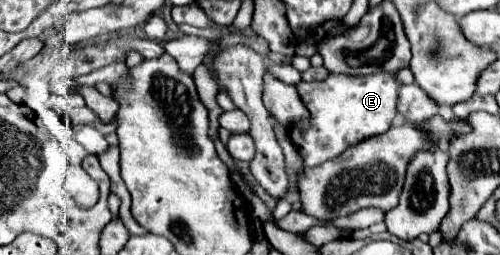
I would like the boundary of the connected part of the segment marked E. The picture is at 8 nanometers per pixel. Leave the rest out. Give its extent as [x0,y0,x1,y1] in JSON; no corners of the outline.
[287,73,397,167]

